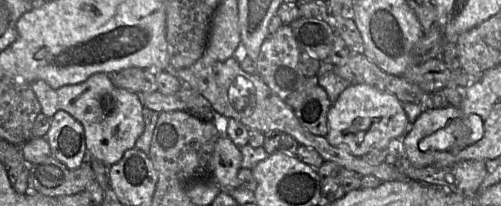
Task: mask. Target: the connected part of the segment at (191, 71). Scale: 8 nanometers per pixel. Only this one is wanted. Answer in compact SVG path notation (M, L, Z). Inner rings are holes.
M204 54L192 66L176 70L176 77L205 97L216 113L234 118L249 130L258 130L264 134L271 131L289 134L301 145L315 149L325 161L335 162L342 168L352 170L361 176L373 175L382 182L407 179L392 163L370 164L361 157L331 145L326 136L310 133L301 125L294 109L276 95L257 74L252 75L243 71L235 57L221 62L212 60L209 55Z

